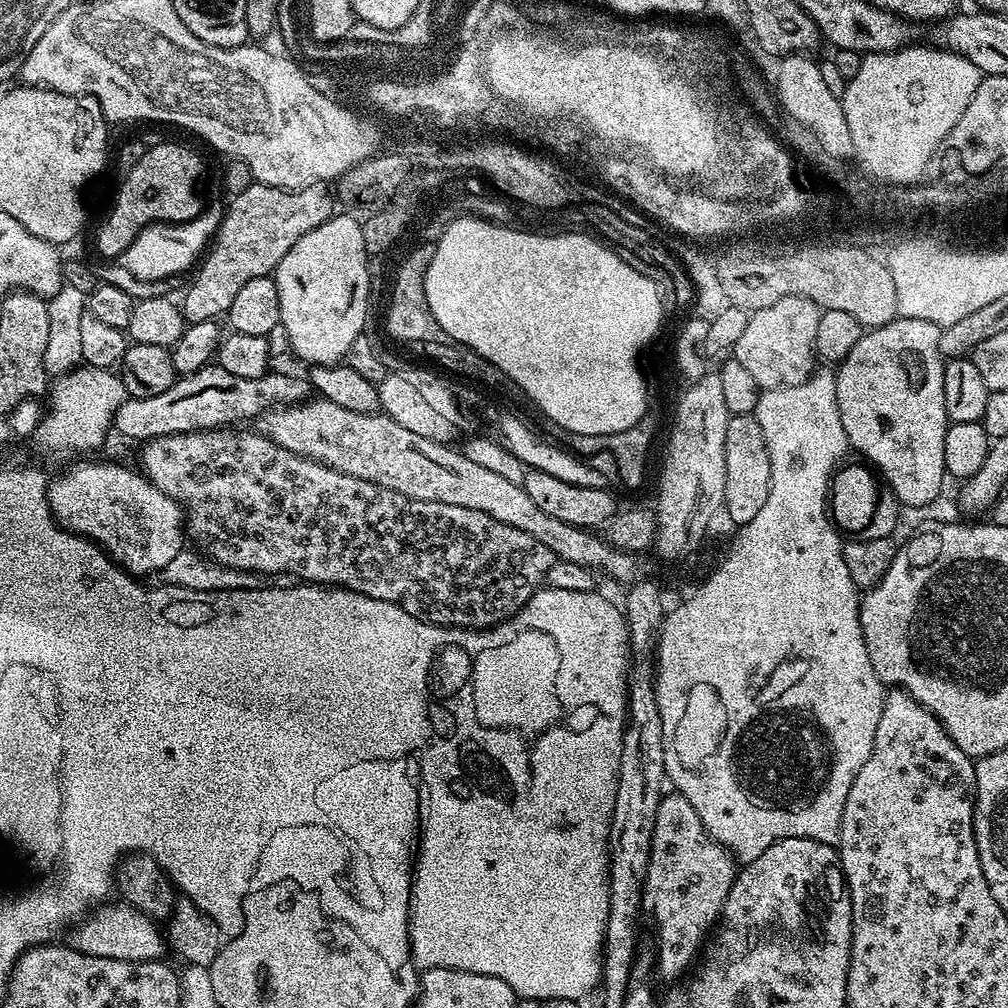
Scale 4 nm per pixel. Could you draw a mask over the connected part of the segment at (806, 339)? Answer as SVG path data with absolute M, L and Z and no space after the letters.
M788 296L749 315L746 330L735 339L734 359L758 382L761 390L798 386L806 382L818 364L814 333L822 309L804 296Z

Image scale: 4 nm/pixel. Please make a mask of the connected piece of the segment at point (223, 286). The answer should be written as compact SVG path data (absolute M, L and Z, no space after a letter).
M252 182L242 193L233 195L224 208L224 216L220 220L220 227L216 229L214 239L207 249L206 255L199 261L195 269L196 281L188 288L188 293L182 299L182 311L188 324L197 324L203 320L216 320L223 317L230 310L230 302L238 295L238 290L250 282L250 278L272 276L278 262L286 258L290 246L298 242L310 230L322 226L334 214L334 192L327 183L311 184L305 188L275 188L269 184Z

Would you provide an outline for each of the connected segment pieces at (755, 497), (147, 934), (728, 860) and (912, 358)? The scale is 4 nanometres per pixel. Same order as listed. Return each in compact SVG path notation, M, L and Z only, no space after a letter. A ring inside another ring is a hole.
M729 415L728 425L726 426L726 494L724 495L723 511L726 516L728 512L729 518L736 523L736 526L743 526L750 522L750 518L754 518L754 514L758 514L758 510L762 510L762 505L766 503L766 494L770 494L770 454L766 454L766 438L762 438L762 426L758 426L755 415Z
M123 902L105 903L95 910L89 911L83 920L75 925L71 933L71 947L82 954L90 954L98 958L118 958L130 962L161 959L166 952L166 936L158 929L157 921L142 914ZM76 931L76 933L74 933Z
M665 795L654 822L642 908L656 923L654 956L658 961L658 972L672 980L668 982L679 981L693 967L692 959L701 955L710 929L720 919L726 894L730 894L737 871L738 864L732 853L709 834L706 826L702 826L702 818L698 818L694 806L690 806L682 795Z
M897 318L890 321L889 324L883 324L880 328L873 328L871 330L865 331L863 335L861 335L860 341L858 342L858 346L854 346L854 350L850 350L850 354L846 354L846 358L840 361L838 367L835 369L836 374L836 397L838 398L838 414L842 418L842 430L846 430L846 434L848 435L848 443L851 445L853 449L856 448L861 452L863 459L867 461L869 465L879 475L882 477L883 483L886 485L889 492L892 492L896 499L900 501L901 505L905 509L908 508L924 508L928 503L931 502L932 499L935 498L936 495L940 492L940 487L943 486L944 480L946 481L946 473L944 470L944 451L946 450L946 430L948 429L948 425L950 423L948 419L948 415L946 414L946 393L942 390L942 378L944 377L944 366L946 360L945 357L940 355L940 327L936 325L934 322L922 322L922 318Z

